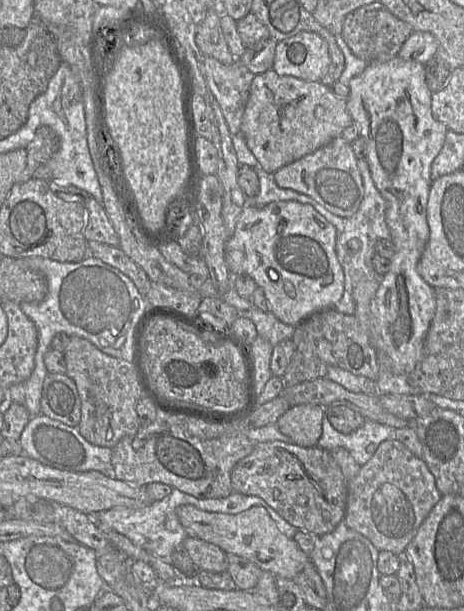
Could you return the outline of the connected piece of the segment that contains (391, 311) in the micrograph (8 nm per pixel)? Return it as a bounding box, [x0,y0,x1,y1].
[347,56,448,378]

